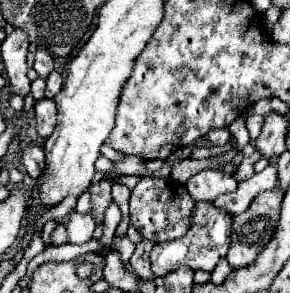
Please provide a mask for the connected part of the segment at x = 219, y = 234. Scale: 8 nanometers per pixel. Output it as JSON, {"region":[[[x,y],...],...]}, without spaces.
{"region":[[[198,203],[192,219],[192,227],[188,233],[180,239],[166,241],[160,245],[152,247],[150,253],[150,263],[152,263],[152,273],[156,277],[164,277],[172,269],[178,269],[182,265],[190,269],[202,269],[202,271],[212,271],[220,259],[226,257],[228,247],[230,247],[230,227],[232,227],[232,215],[226,211],[220,211],[212,207],[212,203]]]}

